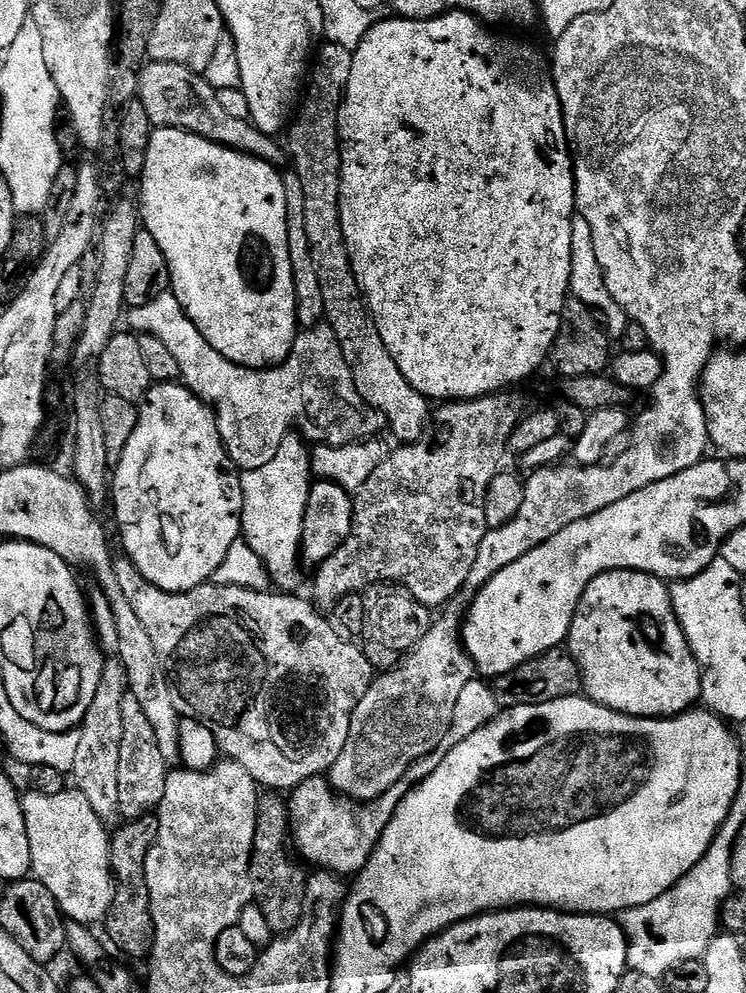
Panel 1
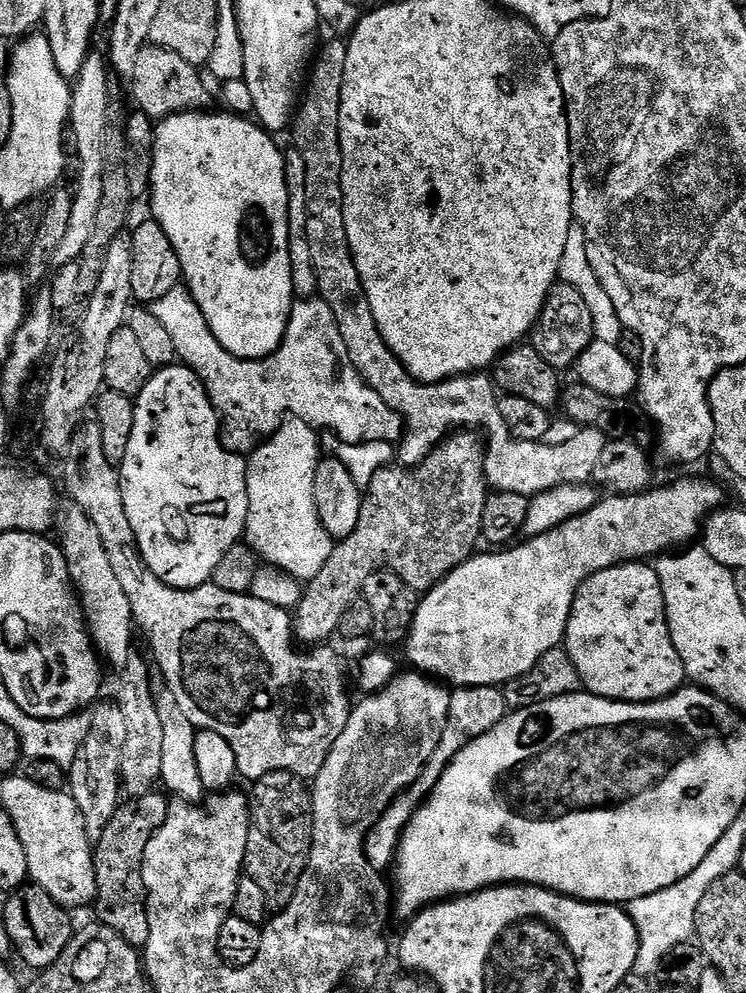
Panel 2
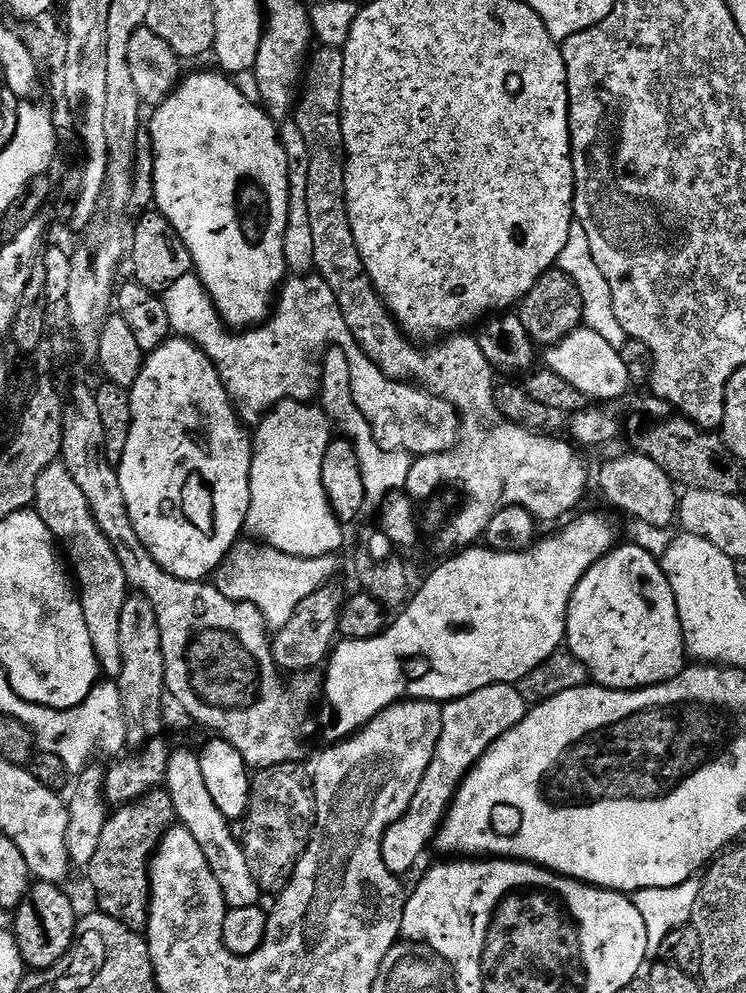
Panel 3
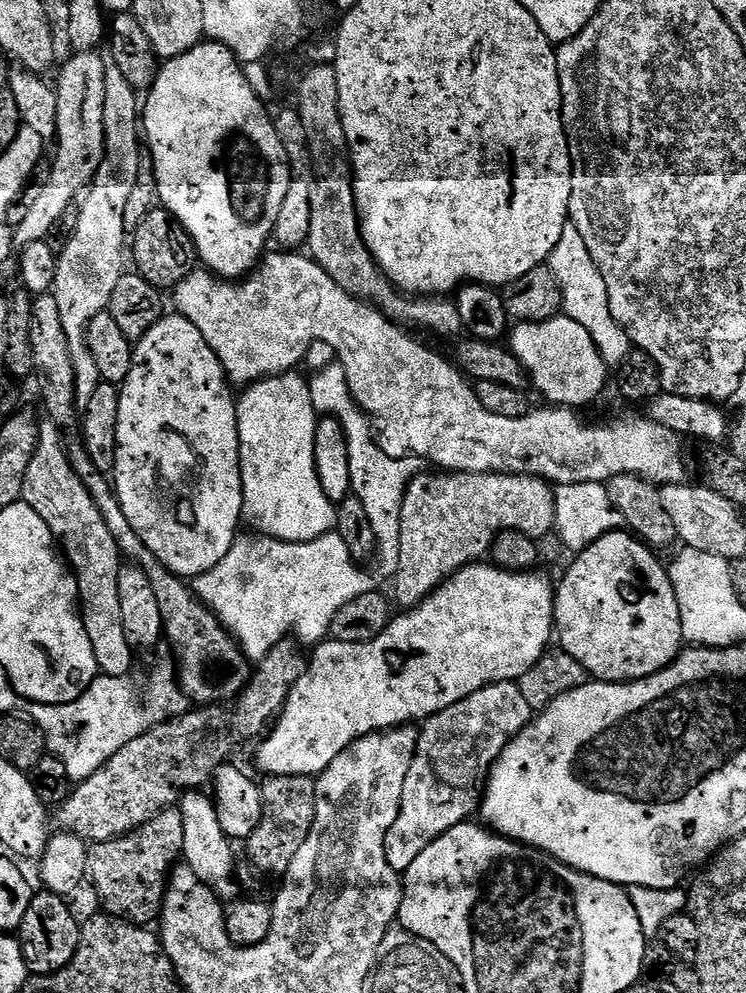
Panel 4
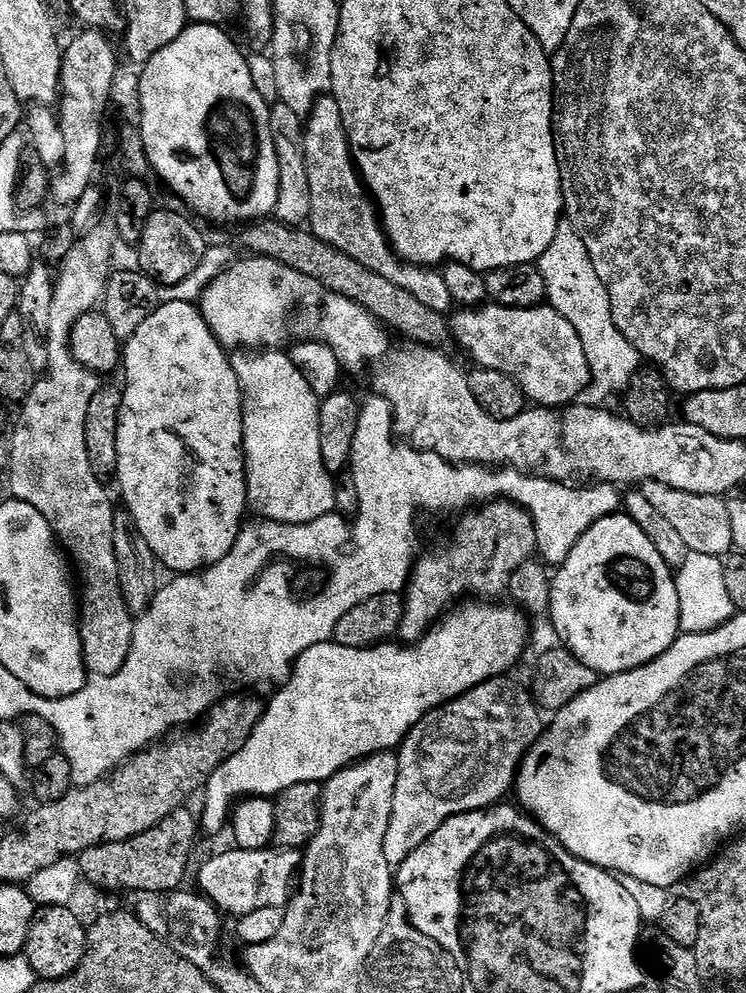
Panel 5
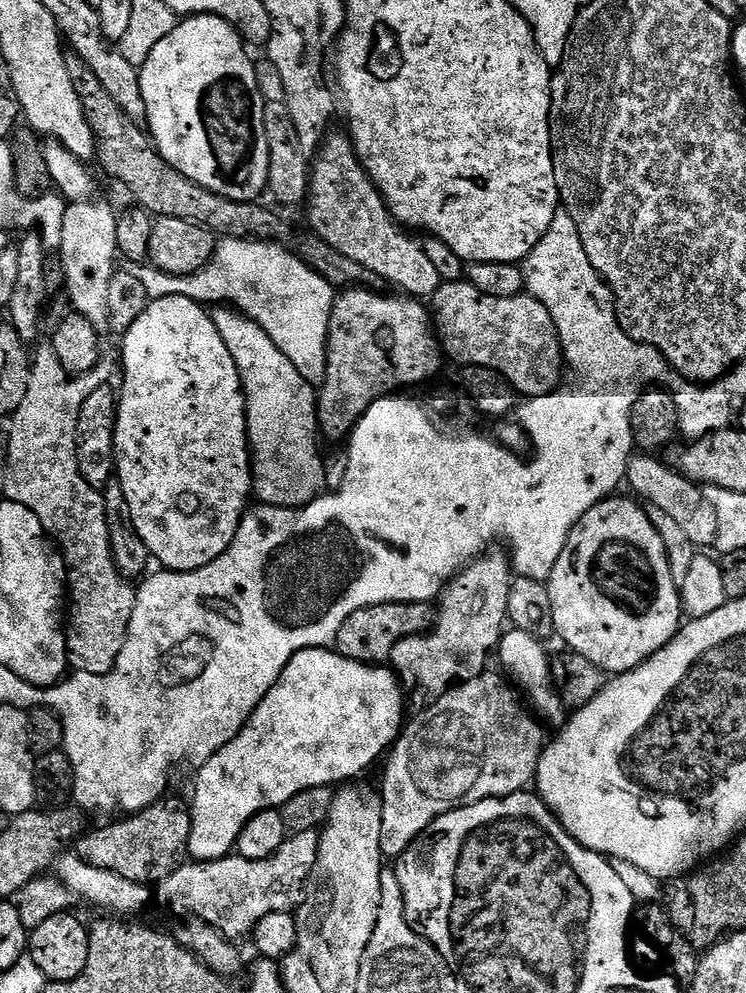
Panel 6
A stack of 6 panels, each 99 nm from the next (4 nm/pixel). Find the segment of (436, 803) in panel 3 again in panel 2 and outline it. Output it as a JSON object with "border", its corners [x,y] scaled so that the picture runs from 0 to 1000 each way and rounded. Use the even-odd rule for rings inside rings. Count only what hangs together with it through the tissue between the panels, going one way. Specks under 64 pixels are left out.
{"border":[[[641,691],[639,693],[611,693],[603,703],[603,719],[598,723],[598,735],[592,735],[592,747],[587,747],[587,755],[576,763],[576,767],[568,769],[566,779],[554,788],[543,798],[527,806],[525,811],[507,824],[507,828],[496,836],[496,840],[488,849],[488,859],[496,868],[511,880],[519,879],[531,869],[531,858],[536,854],[536,846],[542,843],[542,837],[555,824],[555,820],[568,811],[575,800],[587,792],[592,779],[603,771],[607,763],[622,754],[635,743],[662,735],[668,727],[681,720],[684,714],[676,706],[676,698],[665,691]]]}

